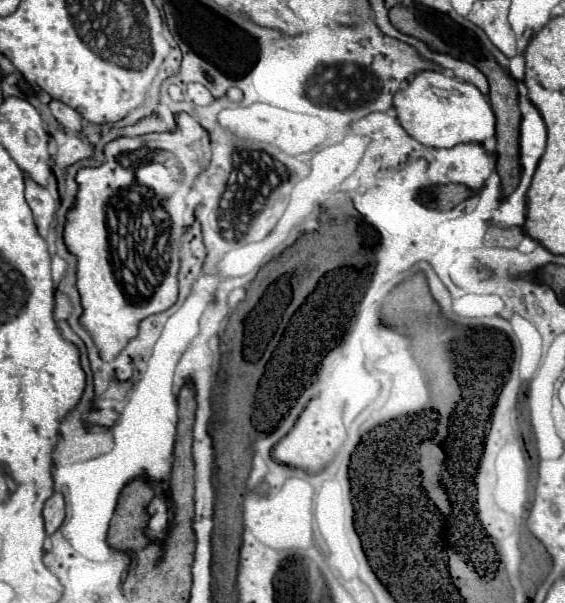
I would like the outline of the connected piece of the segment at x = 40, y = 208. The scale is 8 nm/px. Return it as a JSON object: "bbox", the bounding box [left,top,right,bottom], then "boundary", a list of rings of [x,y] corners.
{"bbox":[25,178,57,238],"boundary":[[[25,178],[25,198],[27,198],[27,204],[33,210],[33,218],[35,218],[35,226],[39,230],[39,234],[43,238],[47,238],[49,228],[51,228],[51,224],[55,220],[55,210],[57,210],[55,198],[51,196],[49,190],[39,188],[29,178]]]}

